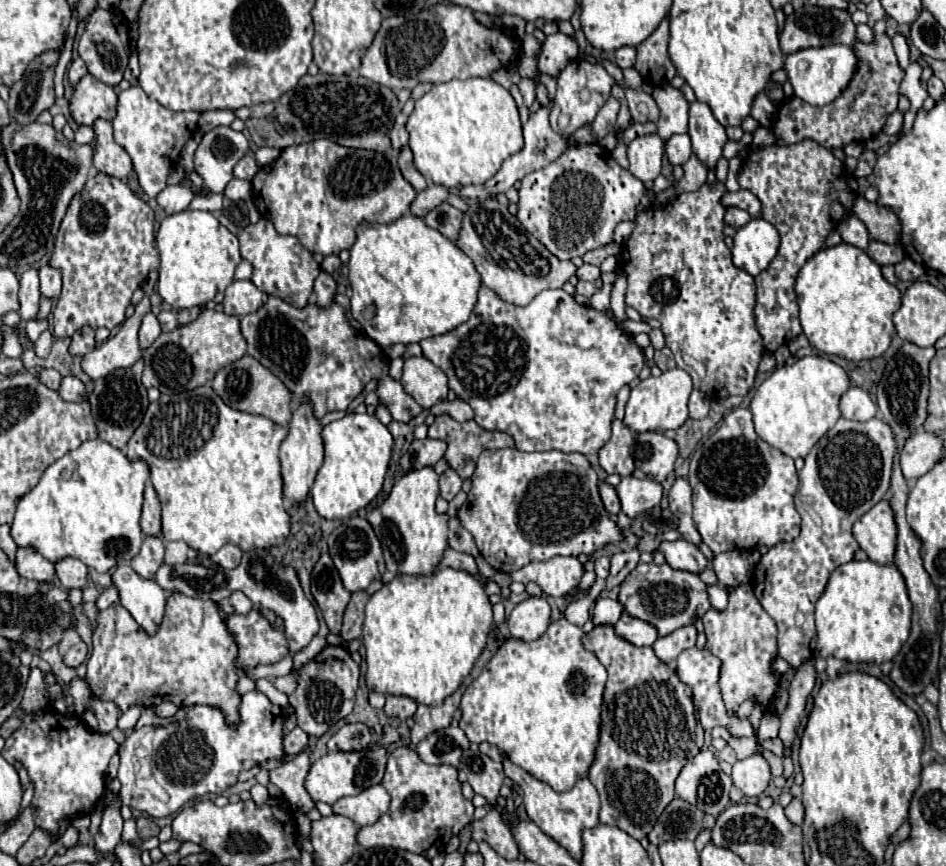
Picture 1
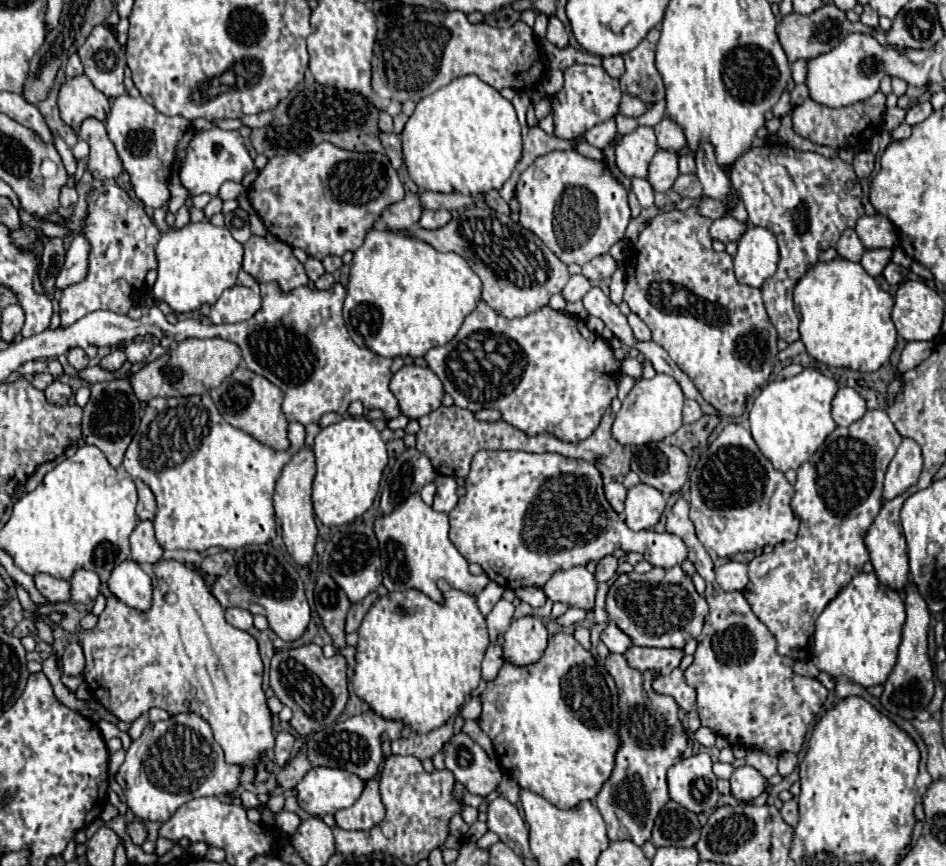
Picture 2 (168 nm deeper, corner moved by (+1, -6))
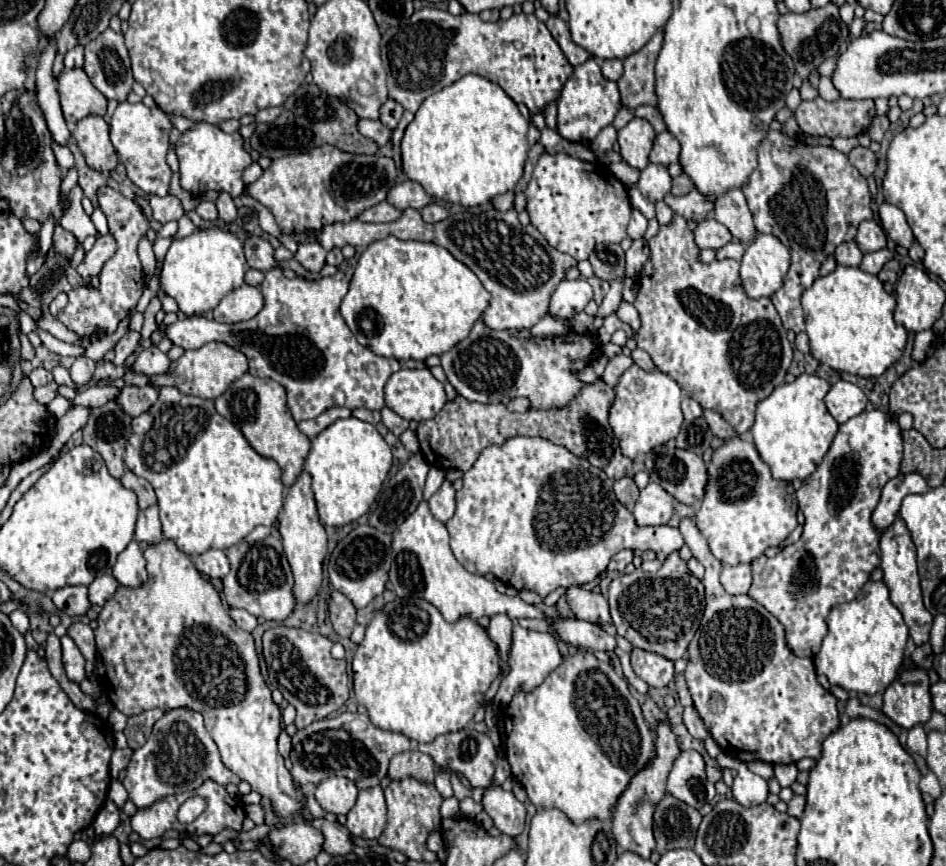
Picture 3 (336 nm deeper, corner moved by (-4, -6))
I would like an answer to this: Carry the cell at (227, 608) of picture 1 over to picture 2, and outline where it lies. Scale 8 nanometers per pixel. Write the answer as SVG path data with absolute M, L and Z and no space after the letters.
M226 608L226 620L240 630L252 628L252 614L242 610L242 608Z

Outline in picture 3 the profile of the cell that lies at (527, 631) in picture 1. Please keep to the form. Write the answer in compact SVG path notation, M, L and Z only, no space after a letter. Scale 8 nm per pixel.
M517 624L517 626L513 626L513 648L511 648L509 662L511 662L511 672L505 676L505 680L501 682L501 686L495 694L495 706L499 706L499 708L503 708L511 702L517 688L531 690L531 688L539 686L545 680L545 676L561 664L561 652L557 648L555 636L551 632L535 632L535 630L521 628Z

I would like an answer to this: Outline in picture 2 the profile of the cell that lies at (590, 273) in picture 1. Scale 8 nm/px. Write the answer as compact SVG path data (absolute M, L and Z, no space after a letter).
M576 274L576 276L570 276L568 284L566 284L564 290L562 290L562 296L564 296L566 302L578 302L578 300L584 298L584 294L586 294L590 288L592 288L592 286L590 286L588 278L584 278L582 274Z

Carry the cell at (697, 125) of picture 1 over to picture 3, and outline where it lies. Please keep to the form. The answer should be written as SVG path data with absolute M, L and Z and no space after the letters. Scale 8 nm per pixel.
M729 190L727 194L717 196L713 216L721 224L725 224L731 230L731 234L737 236L743 244L753 242L755 226L741 190Z

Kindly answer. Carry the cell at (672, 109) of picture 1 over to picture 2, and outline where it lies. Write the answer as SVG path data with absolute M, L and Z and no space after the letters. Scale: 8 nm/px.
M668 116L658 126L654 126L654 132L658 138L660 150L668 150L668 152L678 154L686 146L686 138L684 138L682 128L678 128L678 124L674 124Z

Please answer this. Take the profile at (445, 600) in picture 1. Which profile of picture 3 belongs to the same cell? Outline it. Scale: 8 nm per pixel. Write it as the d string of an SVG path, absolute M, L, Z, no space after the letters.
M395 598L377 610L353 656L355 698L367 708L371 722L377 728L403 732L415 742L431 742L439 734L465 728L497 674L499 656L487 630L467 616L461 616L457 622L447 622L441 612L423 598Z

